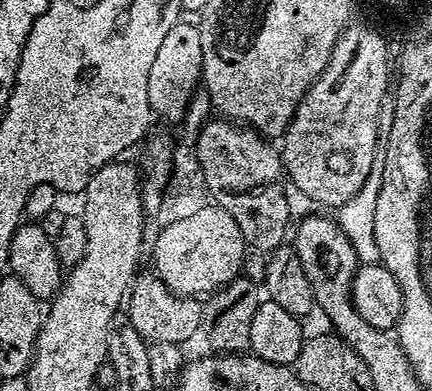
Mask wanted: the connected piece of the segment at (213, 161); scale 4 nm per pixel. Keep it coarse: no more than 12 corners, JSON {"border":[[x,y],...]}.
{"border":[[216,116],[196,138],[202,180],[286,188],[279,149]]}

